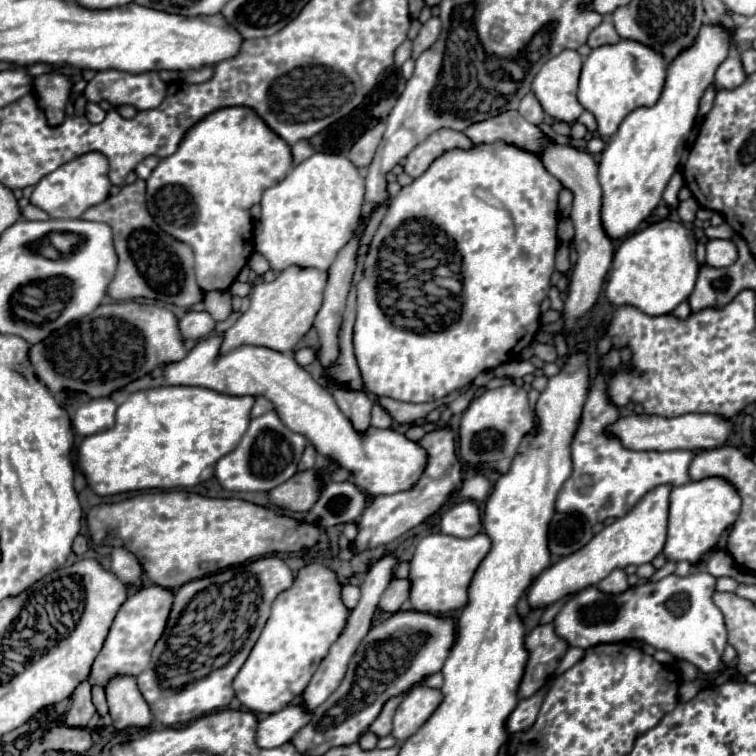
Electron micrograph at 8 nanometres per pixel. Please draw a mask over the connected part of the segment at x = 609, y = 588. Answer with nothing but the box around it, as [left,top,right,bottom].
[597,569,629,595]

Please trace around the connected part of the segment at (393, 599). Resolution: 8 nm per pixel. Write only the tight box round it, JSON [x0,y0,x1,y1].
[379,579,409,613]

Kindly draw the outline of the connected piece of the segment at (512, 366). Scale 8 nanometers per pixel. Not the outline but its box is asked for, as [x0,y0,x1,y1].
[494,361,536,379]

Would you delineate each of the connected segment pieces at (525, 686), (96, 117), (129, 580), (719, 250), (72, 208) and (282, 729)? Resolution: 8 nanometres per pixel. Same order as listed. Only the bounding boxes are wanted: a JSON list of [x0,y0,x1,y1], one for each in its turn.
[[519,623,567,697],[85,103,105,123],[111,549,143,587],[707,239,737,267],[29,151,111,219],[257,703,311,747]]

